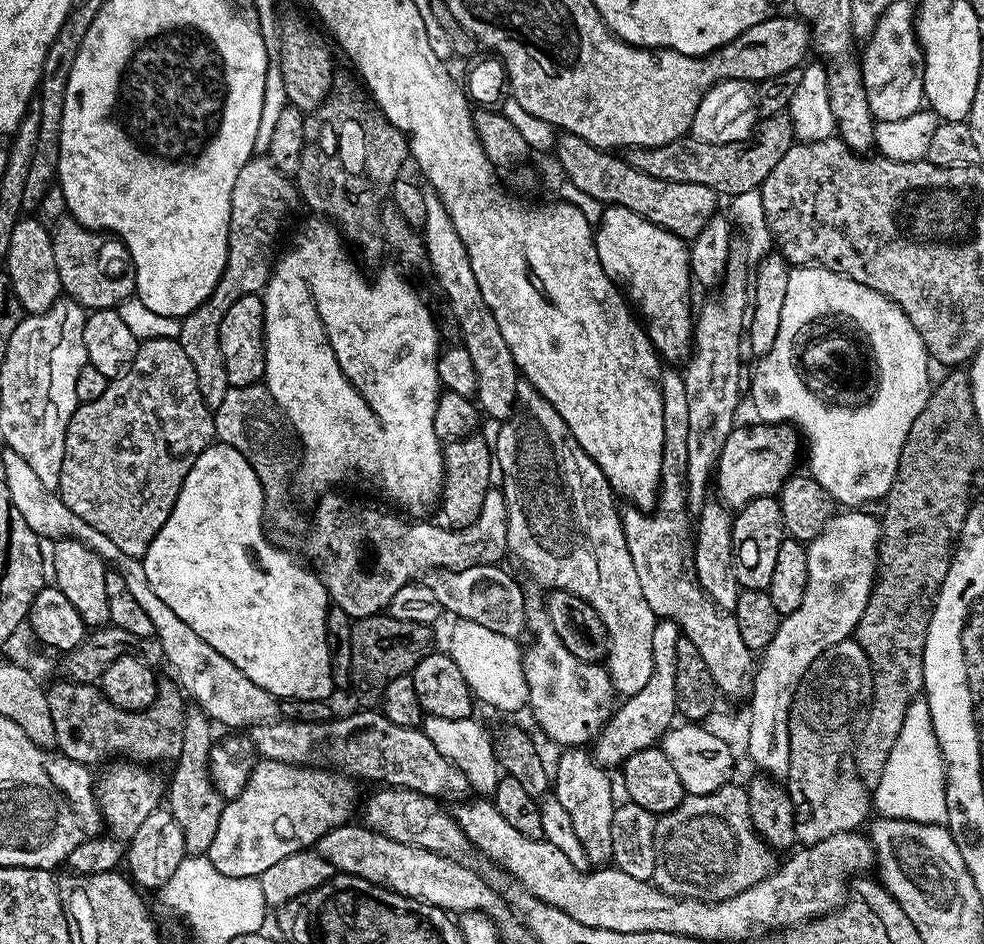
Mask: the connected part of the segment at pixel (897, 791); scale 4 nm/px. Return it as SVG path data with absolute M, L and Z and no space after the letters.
M917 698L906 710L902 734L886 758L886 770L874 789L874 808L880 816L913 820L923 824L944 824L948 818L946 806L946 765L934 734L927 699Z

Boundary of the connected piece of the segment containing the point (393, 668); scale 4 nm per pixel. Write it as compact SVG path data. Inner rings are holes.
M387 614L361 616L352 625L350 662L352 663L351 687L365 700L365 705L376 706L384 699L384 688L391 680L407 676L423 656L428 655L432 644L433 629L427 624L402 622Z

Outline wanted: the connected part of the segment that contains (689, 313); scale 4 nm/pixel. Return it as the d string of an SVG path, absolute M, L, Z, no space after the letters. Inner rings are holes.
M614 204L603 209L598 224L595 225L594 235L596 238L596 249L598 250L598 262L602 262L602 270L606 270L606 274L616 281L617 285L626 293L627 299L638 309L639 315L642 317L643 323L646 325L648 337L652 339L652 345L660 353L661 361L667 362L669 365L679 365L681 362L687 361L694 351L694 304L692 308L692 300L688 295L692 292L692 284L694 285L694 277L692 275L692 258L690 255L689 245L686 243L685 237L675 236L672 232L667 232L665 228L659 228L658 225L652 224L646 218L642 218L638 214L634 214L634 210L626 210L621 204Z

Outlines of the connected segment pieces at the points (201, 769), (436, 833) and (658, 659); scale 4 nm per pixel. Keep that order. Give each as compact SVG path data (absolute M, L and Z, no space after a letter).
M192 706L184 713L182 730L182 754L175 760L172 781L166 784L166 810L176 819L182 830L184 851L188 856L202 856L210 850L214 834L218 834L218 822L226 803L217 790L212 775L208 773L208 759L214 743L212 737L213 721L206 713Z
M384 786L379 790L381 792L374 793L362 804L363 823L372 831L380 832L386 838L394 838L394 842L439 852L441 856L460 858L464 851L469 851L468 839L464 837L464 831L457 824L455 815L447 814L437 799L420 792L411 792L408 788Z
M657 619L654 626L654 670L650 670L650 678L646 686L638 690L638 694L627 697L624 704L615 709L608 717L608 723L600 730L594 741L594 755L597 764L605 766L623 765L630 754L643 748L653 747L663 737L677 719L676 711L676 658L678 642L682 639L679 625L672 620Z

